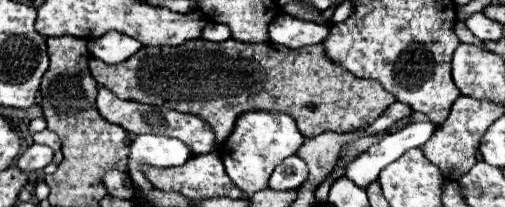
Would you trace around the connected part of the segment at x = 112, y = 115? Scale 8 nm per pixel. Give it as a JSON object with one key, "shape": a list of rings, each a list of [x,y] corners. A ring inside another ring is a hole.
{"shape":[[[108,88],[98,90],[96,104],[98,104],[98,112],[102,118],[106,118],[112,124],[120,124],[130,134],[162,134],[162,136],[178,138],[192,150],[192,154],[210,154],[218,148],[212,128],[200,116],[182,114],[182,112],[176,112],[176,110],[170,110],[164,106],[146,106],[146,104],[138,104],[138,102],[130,102],[130,100],[120,100]]]}

